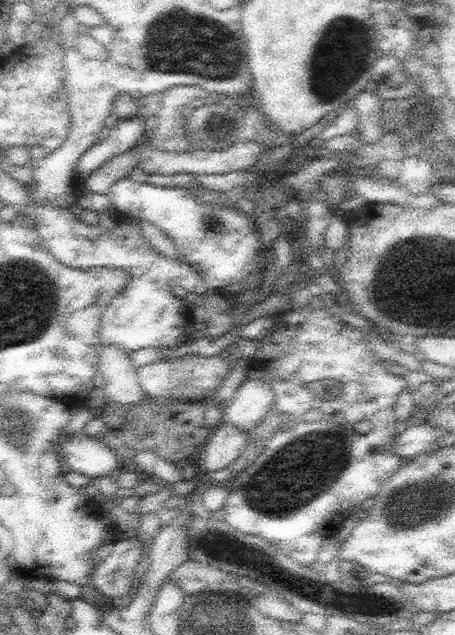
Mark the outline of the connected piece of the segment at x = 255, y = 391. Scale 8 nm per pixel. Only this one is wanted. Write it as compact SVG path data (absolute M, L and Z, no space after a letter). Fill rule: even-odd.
M262 378L246 379L242 381L240 388L234 394L228 407L224 407L224 419L226 423L236 425L247 434L258 426L258 423L275 407L276 398L273 386Z

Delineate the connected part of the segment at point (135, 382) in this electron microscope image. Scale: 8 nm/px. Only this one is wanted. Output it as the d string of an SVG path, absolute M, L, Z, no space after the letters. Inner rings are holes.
M117 346L101 347L100 359L98 359L98 368L100 374L102 374L104 381L102 383L105 389L105 400L107 407L124 406L126 408L132 408L137 404L145 402L147 400L144 389L141 387L137 370L134 367L130 355L123 348Z

